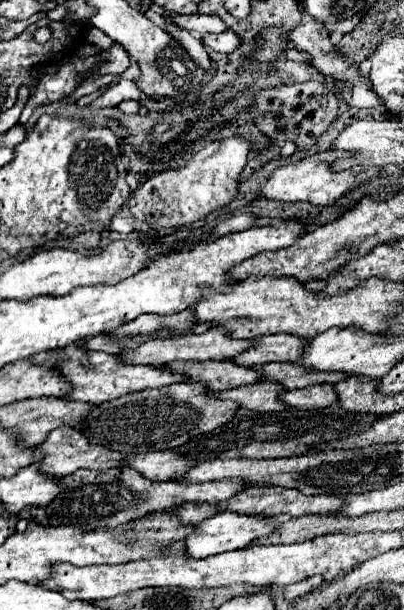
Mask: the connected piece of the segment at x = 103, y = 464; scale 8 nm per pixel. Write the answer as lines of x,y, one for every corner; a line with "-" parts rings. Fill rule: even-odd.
61,427
49,433
47,441
39,445
39,451
43,453
43,473
55,475
55,477
67,477
75,473
77,469
113,469
123,467
123,455
119,451
111,451
101,445
91,445
77,429
73,427

